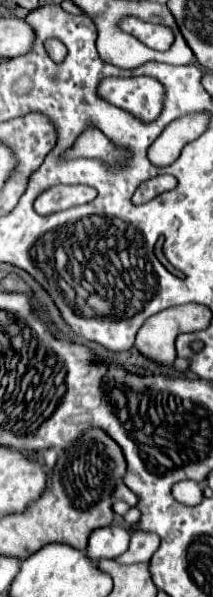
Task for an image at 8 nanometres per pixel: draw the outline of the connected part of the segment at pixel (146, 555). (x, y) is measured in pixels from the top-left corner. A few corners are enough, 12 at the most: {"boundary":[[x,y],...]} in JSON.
{"boundary":[[133,532],[129,550],[119,564],[149,562],[159,548],[159,536]]}

